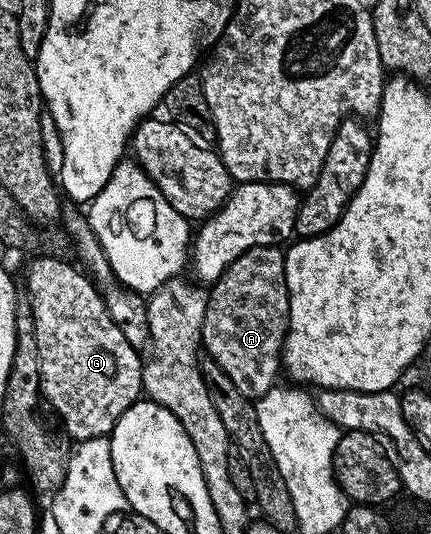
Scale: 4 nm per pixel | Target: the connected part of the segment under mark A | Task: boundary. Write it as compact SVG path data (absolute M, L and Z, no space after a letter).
M258 246L237 256L237 260L233 260L233 264L229 264L226 272L210 287L201 342L206 353L225 372L225 376L237 384L237 389L247 398L258 400L276 385L278 378L275 377L281 374L281 355L288 324L289 292L285 280L284 251L277 246Z

